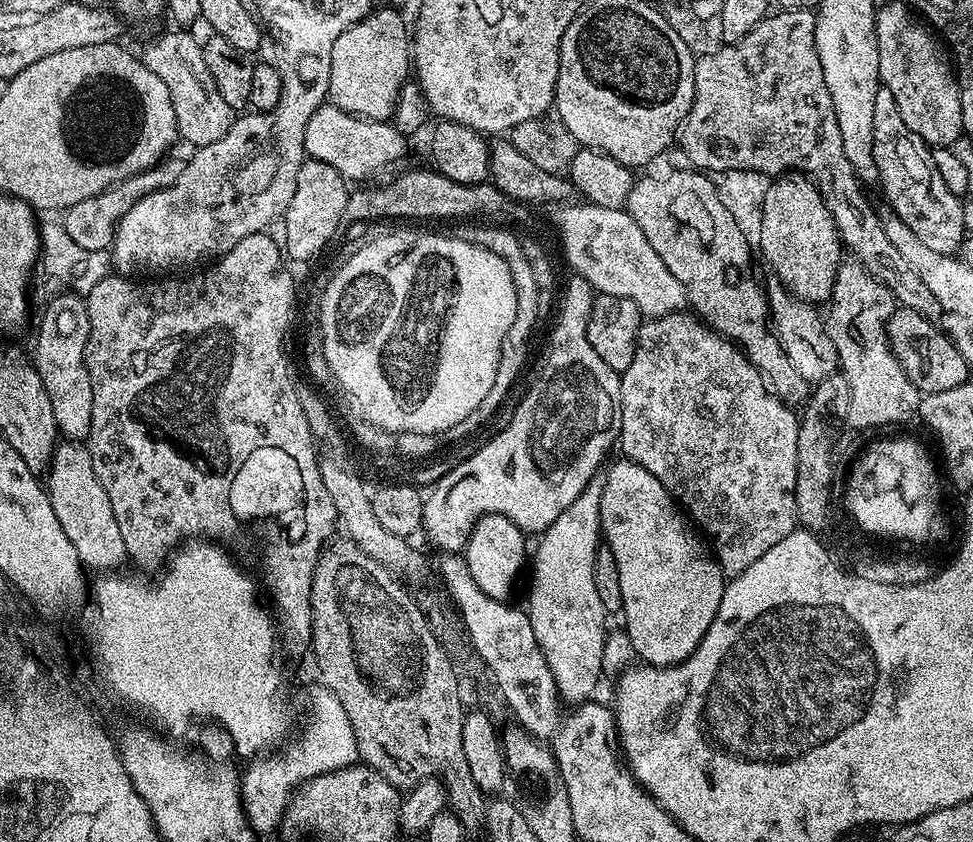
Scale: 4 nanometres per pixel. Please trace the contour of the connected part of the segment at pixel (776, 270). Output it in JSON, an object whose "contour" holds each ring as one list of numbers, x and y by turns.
{"contour":[[781,174,769,183,762,202,762,230,758,252,772,267,771,275,792,295,813,306,831,300,834,278,842,263,840,235,816,185,804,174]]}

